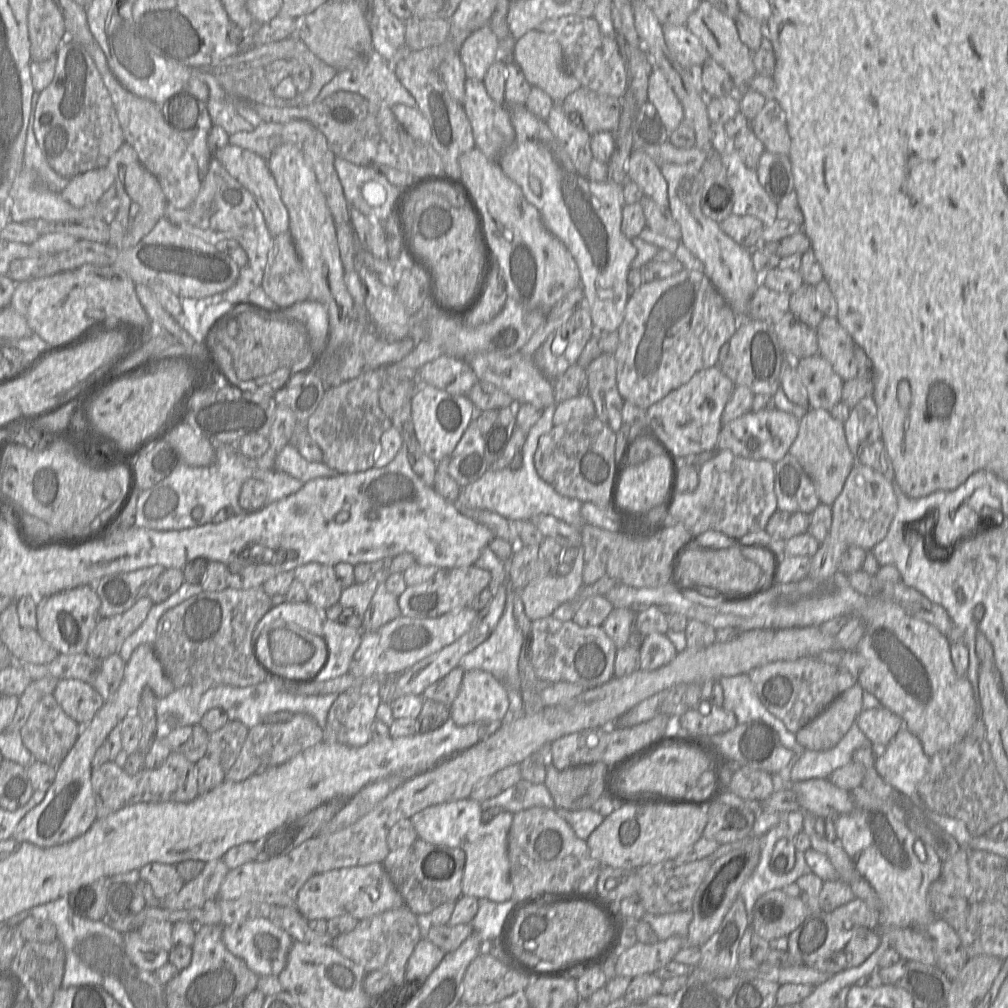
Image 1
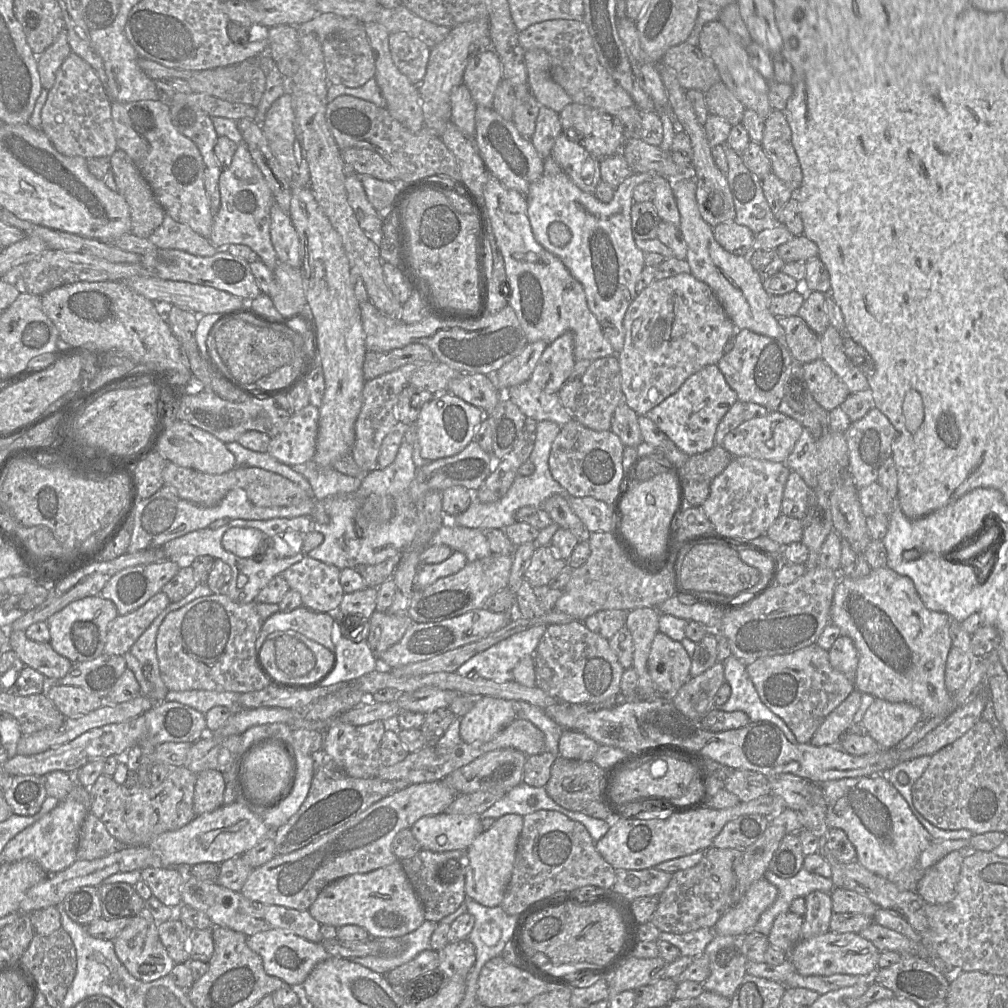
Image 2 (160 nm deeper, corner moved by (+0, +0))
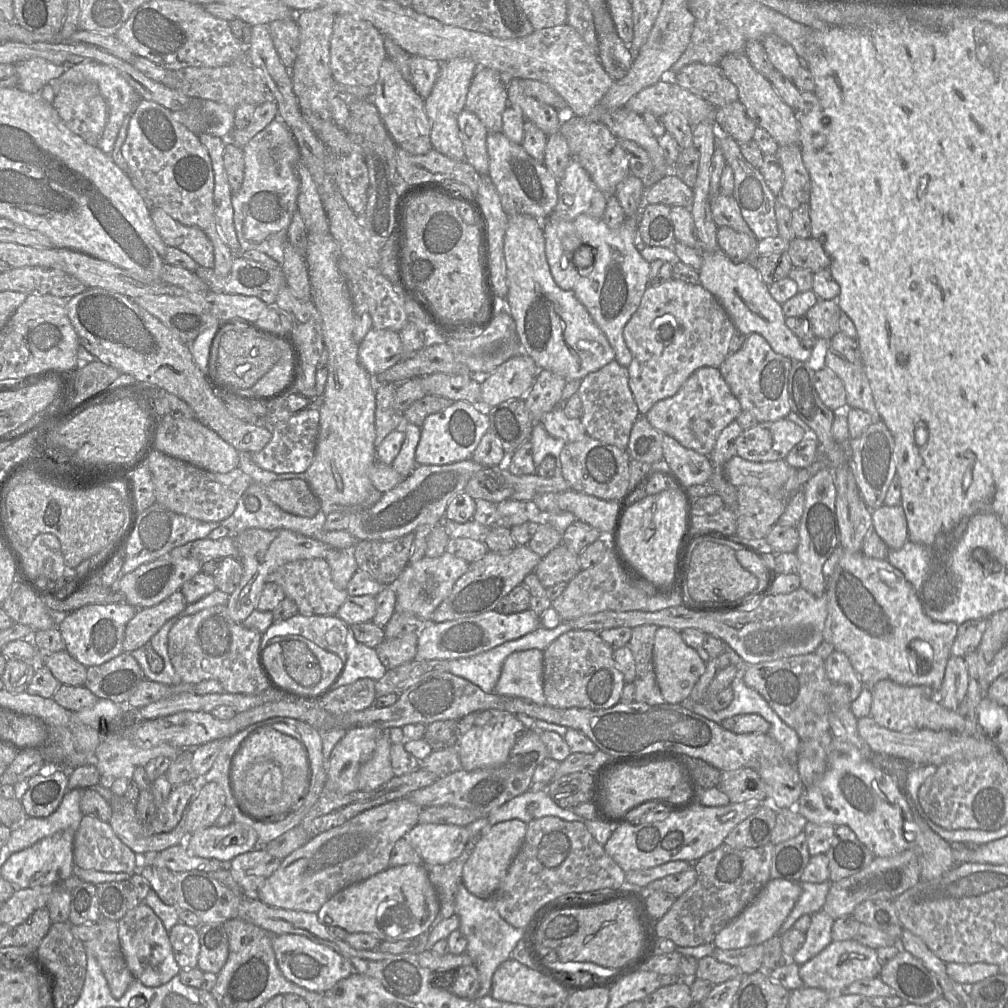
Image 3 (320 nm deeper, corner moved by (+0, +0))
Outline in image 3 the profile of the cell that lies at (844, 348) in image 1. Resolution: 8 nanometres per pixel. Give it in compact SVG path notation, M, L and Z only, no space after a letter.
M828 349L825 354L825 366L842 381L848 407L866 411L872 416L873 422L881 420L862 362L850 362Z

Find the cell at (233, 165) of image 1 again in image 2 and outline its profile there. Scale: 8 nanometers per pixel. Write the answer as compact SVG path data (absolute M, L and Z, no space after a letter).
M274 202L270 209L270 236L279 262L300 268L300 243L290 216Z

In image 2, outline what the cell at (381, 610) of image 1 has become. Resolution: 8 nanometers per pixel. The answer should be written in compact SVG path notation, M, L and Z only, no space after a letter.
M378 610L373 612L368 621L370 629L366 642L377 658L397 643L414 622L408 614L396 615Z

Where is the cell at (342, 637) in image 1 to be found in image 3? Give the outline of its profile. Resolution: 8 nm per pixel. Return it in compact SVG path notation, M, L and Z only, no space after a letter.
M358 643L354 648L347 647L347 659L333 688L352 684L362 678L380 680L387 668L381 663L375 648Z

